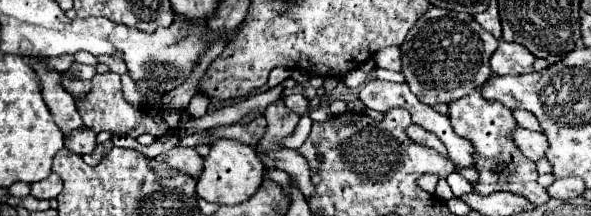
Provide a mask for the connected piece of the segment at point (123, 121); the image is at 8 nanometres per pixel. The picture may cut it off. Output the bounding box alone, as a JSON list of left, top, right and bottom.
[78,73,168,137]

